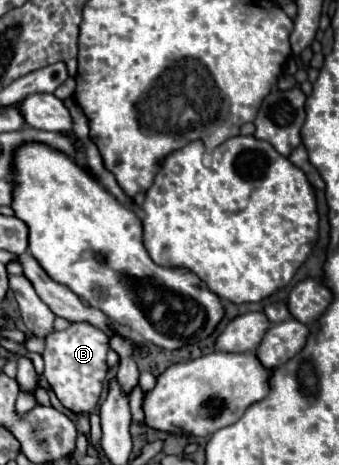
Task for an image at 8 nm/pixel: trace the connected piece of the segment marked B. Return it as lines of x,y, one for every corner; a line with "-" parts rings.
71,323
65,331
53,331
45,339
45,379
53,387
59,401
75,413
91,413
103,393
103,383
107,377
107,351
109,337
89,323

